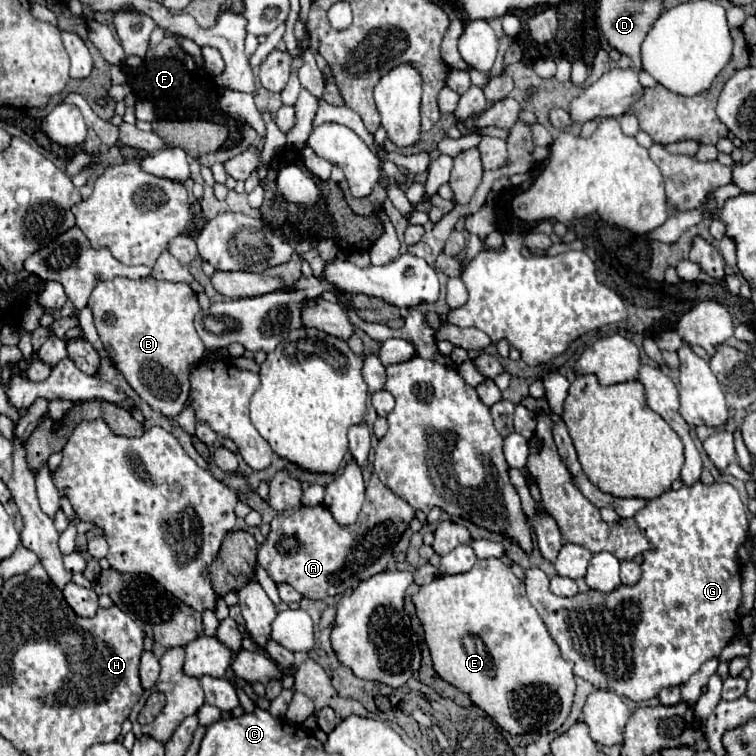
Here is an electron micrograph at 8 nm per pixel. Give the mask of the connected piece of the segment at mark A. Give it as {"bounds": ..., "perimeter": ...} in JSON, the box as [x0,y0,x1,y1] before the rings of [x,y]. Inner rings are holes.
{"bounds":[258,475,414,599],"perimeter":[[[372,475],[366,487],[364,507],[354,525],[340,529],[324,505],[302,505],[294,513],[274,517],[270,535],[258,549],[258,563],[274,583],[284,581],[308,599],[344,595],[356,583],[382,573],[388,567],[392,561],[392,549],[412,517],[414,509]]]}

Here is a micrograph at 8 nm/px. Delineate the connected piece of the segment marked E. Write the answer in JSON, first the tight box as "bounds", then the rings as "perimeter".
{"bounds":[412,559,576,735],"perimeter":[[[478,559],[468,573],[442,575],[430,585],[420,587],[412,601],[426,633],[434,669],[444,681],[468,693],[474,705],[484,709],[504,731],[512,735],[544,735],[562,727],[568,719],[576,693],[572,663],[562,659],[548,627],[530,605],[524,585],[502,559]]]}

